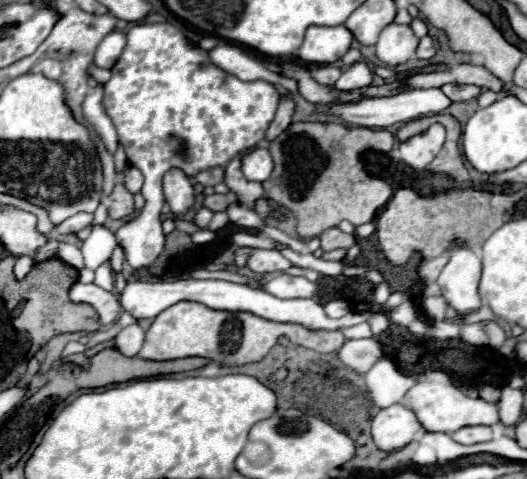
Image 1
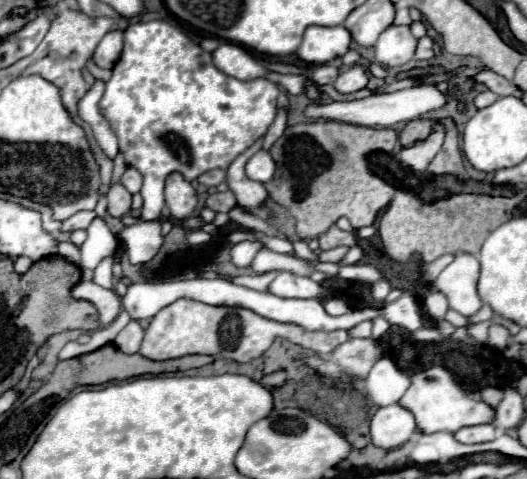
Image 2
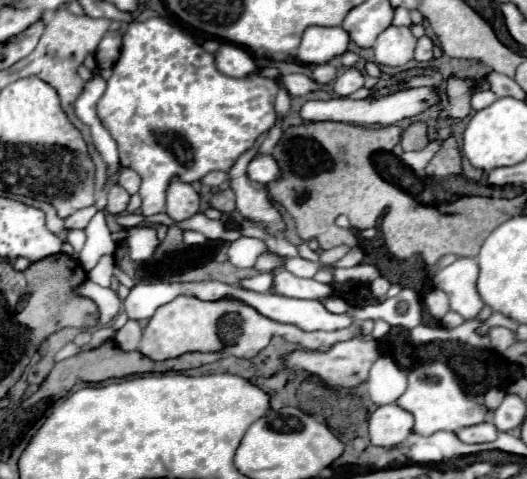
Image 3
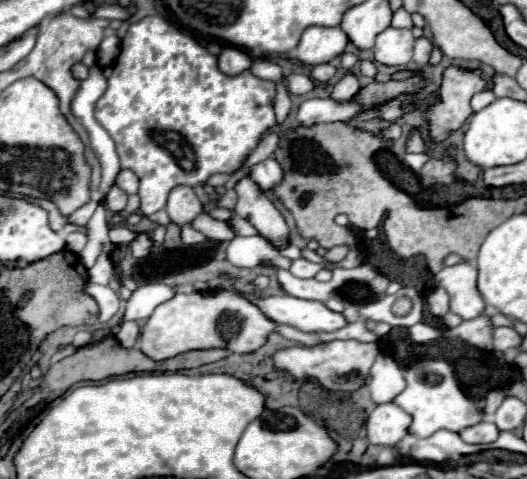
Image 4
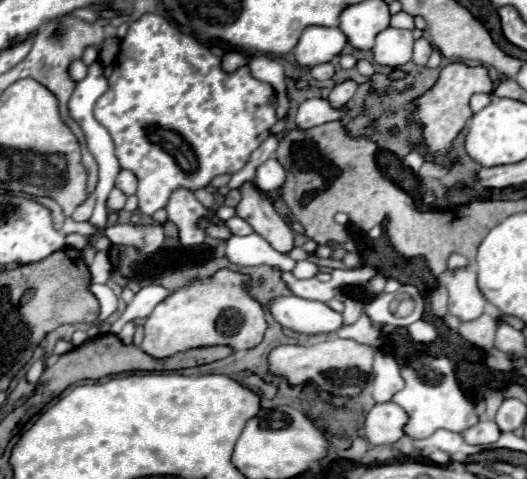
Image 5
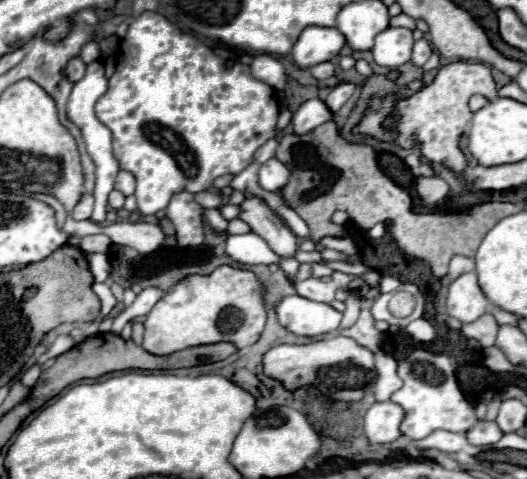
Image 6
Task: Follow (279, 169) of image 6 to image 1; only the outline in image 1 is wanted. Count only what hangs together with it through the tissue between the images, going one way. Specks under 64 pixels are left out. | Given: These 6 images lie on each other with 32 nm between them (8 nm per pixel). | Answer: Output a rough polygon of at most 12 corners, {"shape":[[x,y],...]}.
{"shape":[[266,148],[240,154],[248,182],[264,182],[272,174]]}

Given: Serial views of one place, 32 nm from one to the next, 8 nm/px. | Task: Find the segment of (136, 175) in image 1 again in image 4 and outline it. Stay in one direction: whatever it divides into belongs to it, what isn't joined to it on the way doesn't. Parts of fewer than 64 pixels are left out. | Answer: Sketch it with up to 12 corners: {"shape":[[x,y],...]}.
{"shape":[[120,170],[116,186],[136,194],[140,178],[132,170]]}

